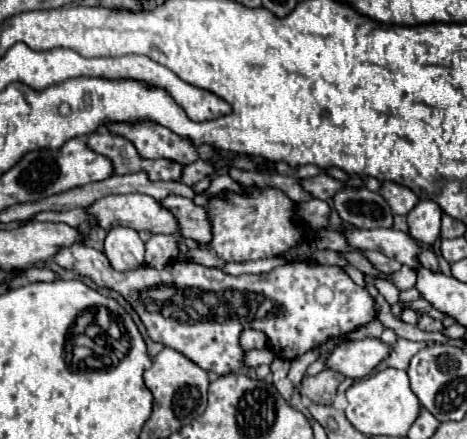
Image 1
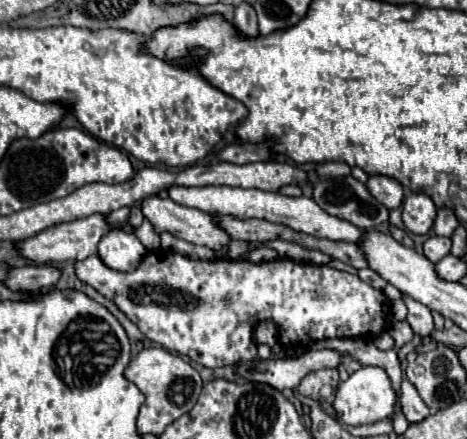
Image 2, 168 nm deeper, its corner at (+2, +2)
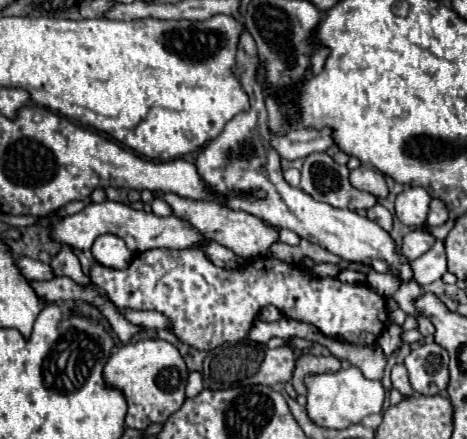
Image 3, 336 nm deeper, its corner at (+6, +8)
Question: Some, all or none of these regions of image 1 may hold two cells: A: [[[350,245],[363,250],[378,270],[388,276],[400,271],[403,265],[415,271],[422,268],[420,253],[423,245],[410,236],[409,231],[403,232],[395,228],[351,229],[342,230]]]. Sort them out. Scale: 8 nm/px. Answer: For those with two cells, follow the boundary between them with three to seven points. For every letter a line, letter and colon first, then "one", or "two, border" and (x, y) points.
A: two, border (363, 251), (380, 251), (396, 259), (402, 265)

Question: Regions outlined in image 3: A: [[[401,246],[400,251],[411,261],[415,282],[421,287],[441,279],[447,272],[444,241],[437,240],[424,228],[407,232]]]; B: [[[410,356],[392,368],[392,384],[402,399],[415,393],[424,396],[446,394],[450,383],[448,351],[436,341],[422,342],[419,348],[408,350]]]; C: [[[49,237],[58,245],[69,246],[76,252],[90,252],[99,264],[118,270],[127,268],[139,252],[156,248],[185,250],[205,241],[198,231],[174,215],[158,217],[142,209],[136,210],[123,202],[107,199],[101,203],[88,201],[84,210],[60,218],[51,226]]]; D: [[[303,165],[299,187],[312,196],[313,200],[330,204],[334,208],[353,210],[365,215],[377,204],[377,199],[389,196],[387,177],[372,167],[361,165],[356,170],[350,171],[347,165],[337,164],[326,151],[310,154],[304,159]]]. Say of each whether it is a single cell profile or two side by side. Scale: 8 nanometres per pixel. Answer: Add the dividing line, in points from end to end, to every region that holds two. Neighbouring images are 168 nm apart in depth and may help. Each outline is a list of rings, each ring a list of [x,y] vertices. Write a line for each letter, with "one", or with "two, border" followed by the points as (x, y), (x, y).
A: two, border (436, 239), (424, 253), (411, 261)
B: two, border (401, 360), (407, 372), (409, 384), (415, 392)
C: two, border (90, 251), (91, 244), (102, 233), (109, 232), (117, 235), (135, 254)
D: two, border (350, 171), (350, 182), (358, 189), (368, 191), (376, 199)

